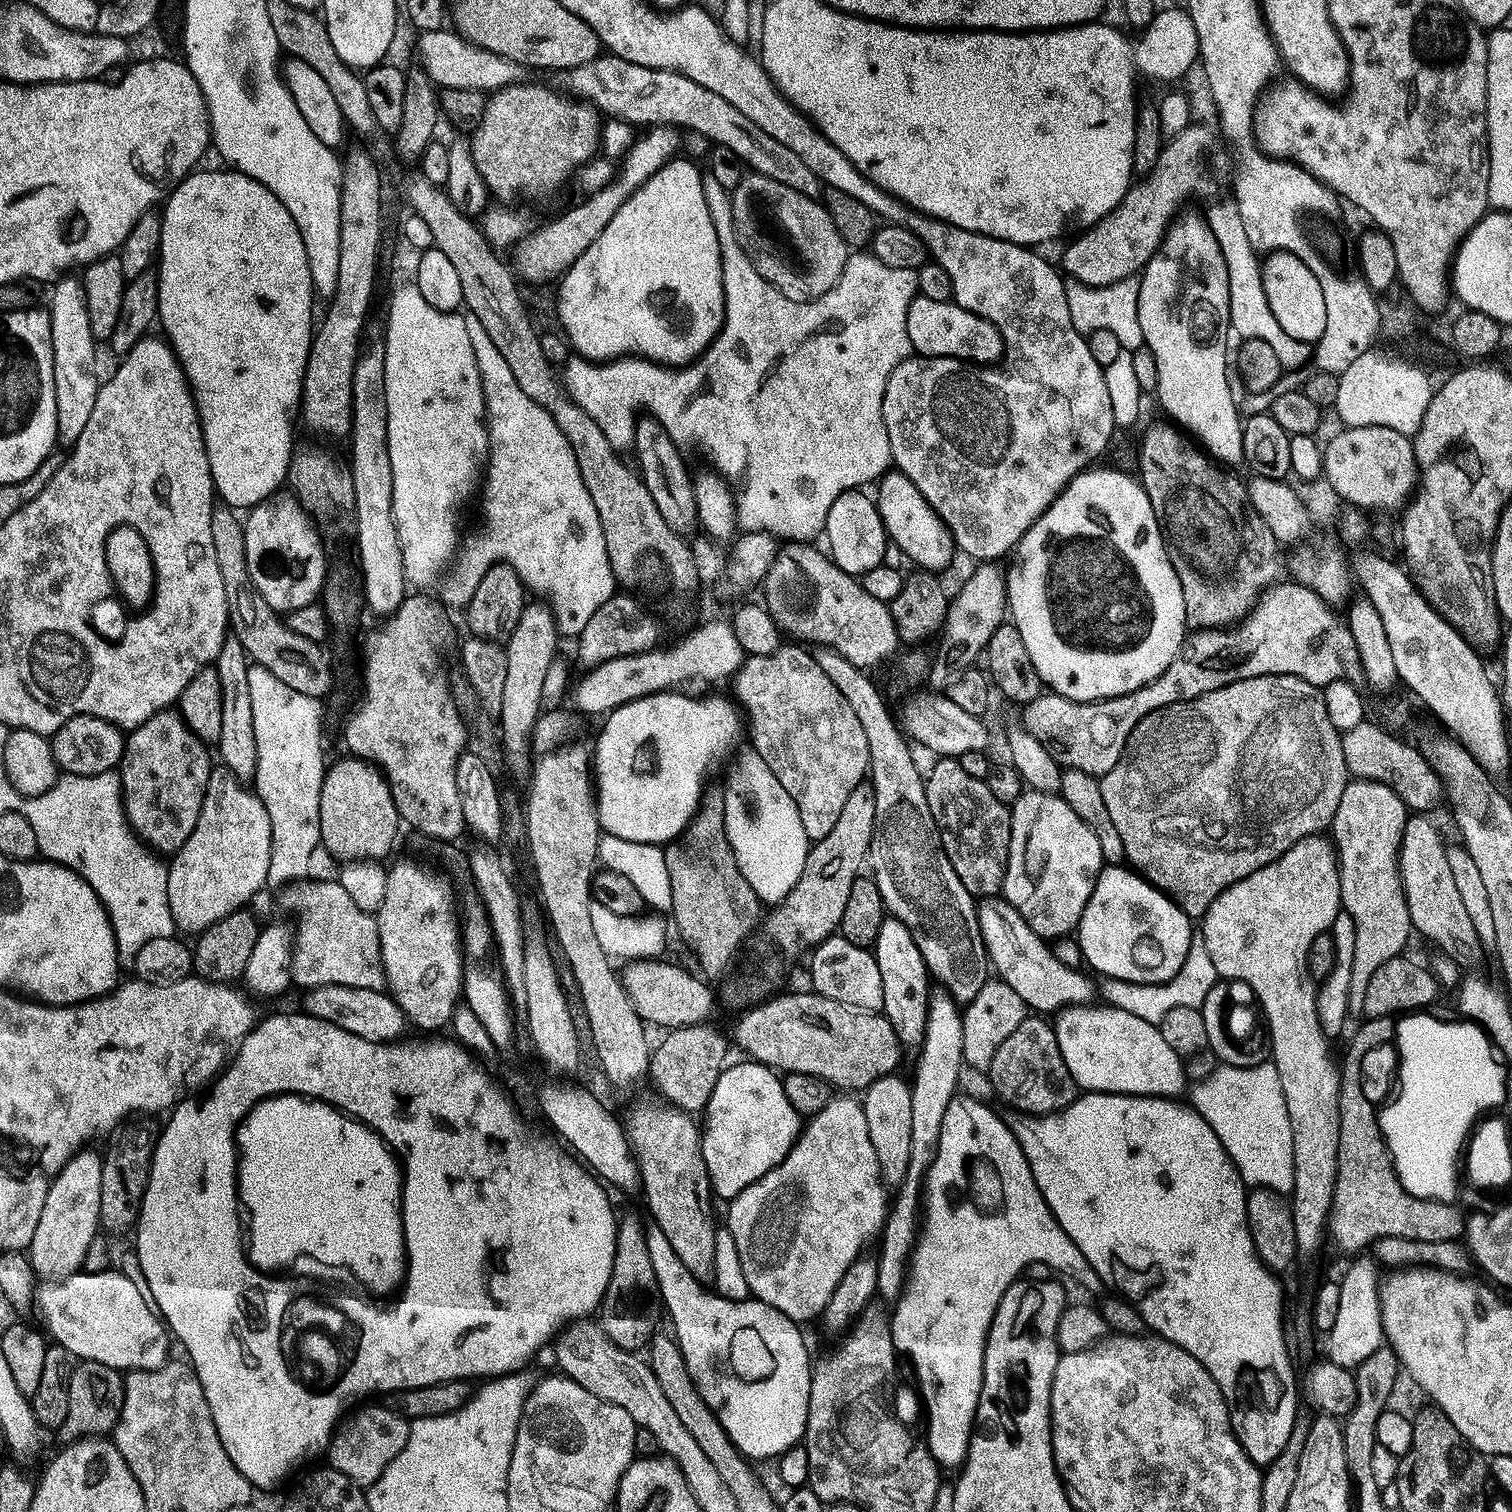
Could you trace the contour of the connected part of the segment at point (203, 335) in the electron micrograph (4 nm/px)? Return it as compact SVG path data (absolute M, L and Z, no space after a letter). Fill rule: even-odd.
M224 170L228 172L200 172L193 171L184 177L171 192L168 193L162 204L162 215L160 225L162 226L162 234L160 235L160 250L158 253L158 279L157 286L157 306L159 308L158 320L164 323L164 330L168 342L172 345L172 351L175 352L180 365L184 368L184 373L188 376L188 383L192 385L192 394L196 397L196 408L200 412L200 425L204 431L204 441L206 442L206 452L210 458L210 474L212 475L212 486L217 497L220 496L225 505L233 510L247 510L256 504L262 503L277 491L279 484L285 483L288 475L288 464L292 461L294 445L292 445L292 411L297 411L300 404L300 394L304 391L304 371L306 370L306 362L310 354L310 346L312 345L312 337L314 335L314 320L312 324L312 296L314 297L314 289L310 274L310 266L307 265L306 246L302 242L302 234L298 230L298 226L294 222L294 218L286 210L286 206L282 206L282 202L272 191L266 186L262 186L262 182L258 182L254 178L250 178L246 174L235 170Z

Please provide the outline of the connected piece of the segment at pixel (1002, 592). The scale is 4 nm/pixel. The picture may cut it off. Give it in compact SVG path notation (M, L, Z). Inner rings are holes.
M980 562L976 569L968 576L968 581L960 588L957 596L951 597L948 606L948 619L939 633L940 645L936 648L936 656L931 661L926 673L927 687L932 690L946 690L962 670L973 667L976 660L985 655L990 634L998 630L998 626L1005 623L1006 609L1008 607L1008 585L1006 572L996 562Z

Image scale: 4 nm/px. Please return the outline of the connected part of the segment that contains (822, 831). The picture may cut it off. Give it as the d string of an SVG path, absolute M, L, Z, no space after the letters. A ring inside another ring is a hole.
M781 646L765 656L748 656L744 661L744 665L736 671L734 677L734 685L736 684L734 700L742 709L742 716L746 721L747 735L748 732L752 735L751 747L766 762L766 766L770 766L774 778L778 778L778 782L782 782L786 794L790 794L790 798L794 798L794 806L798 806L798 818L802 818L802 830L806 830L809 841L815 842L826 838L826 834L830 834L834 822L838 822L838 814L842 814L842 806L846 806L846 798L850 798L850 792L859 784L865 783L870 772L868 766L868 739L866 738L866 730L862 730L862 722L858 722L858 714L854 714L854 706L850 706L850 702L846 702L846 698L842 698L838 686L834 686L834 682L830 682L830 678L826 678L822 666L818 666L818 662L814 662L812 652L804 646L796 647L800 648Z

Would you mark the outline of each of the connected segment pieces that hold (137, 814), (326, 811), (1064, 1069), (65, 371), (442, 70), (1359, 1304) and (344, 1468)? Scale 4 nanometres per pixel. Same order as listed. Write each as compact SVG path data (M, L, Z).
M179 711L156 712L146 722L131 729L124 741L124 756L119 762L120 792L124 796L124 817L133 832L157 854L176 853L190 838L202 810L206 786L214 761L208 757L209 745L200 740L184 721Z
M344 754L341 760L327 765L320 791L320 843L323 851L328 851L339 862L350 860L383 861L384 855L396 844L396 835L402 829L402 821L394 806L394 798L390 794L388 779L383 771L370 760L359 756Z
M1025 1015L1022 1022L1018 1022L1018 1027L1014 1029L1014 1034L998 1046L998 1054L990 1062L986 1076L992 1079L992 1088L1009 1104L1012 1108L1017 1108L1017 1113L1029 1116L1047 1116L1050 1112L1060 1112L1066 1106L1070 1106L1076 1101L1078 1089L1066 1062L1062 1058L1062 1050L1058 1050L1058 1038L1056 1029L1051 1023L1048 1024L1043 1015Z
M68 274L51 285L52 357L54 358L54 398L56 399L56 444L71 449L78 442L86 421L94 410L94 398L101 381L96 380L96 347L98 341L90 330L83 283Z
M455 31L426 32L419 39L420 52L424 55L424 68L429 72L427 75L431 83L441 89L480 90L485 94L491 94L499 88L521 83L525 79L526 69L523 64L471 44Z
M1357 1257L1343 1278L1339 1279L1340 1301L1334 1326L1326 1333L1330 1360L1340 1367L1354 1370L1363 1360L1370 1358L1374 1350L1385 1343L1380 1304L1380 1273L1375 1262Z
M372 1404L369 1408L357 1407L351 1414L345 1415L335 1430L342 1436L338 1435L338 1438L329 1440L326 1449L327 1463L330 1467L346 1474L350 1482L360 1485L365 1490L384 1473L390 1462L394 1462L402 1446L406 1446L408 1437L409 1421L395 1409L380 1404Z

